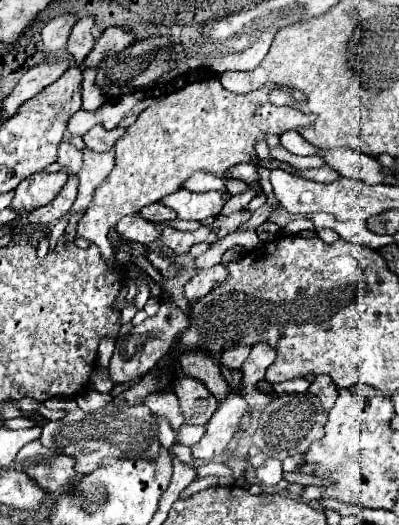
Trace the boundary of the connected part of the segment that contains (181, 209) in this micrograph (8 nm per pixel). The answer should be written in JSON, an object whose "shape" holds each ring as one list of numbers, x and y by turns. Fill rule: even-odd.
{"shape":[[180,188,178,192,160,198,160,204,172,208,180,220,198,220,198,222,218,216,224,202,226,200,222,198,220,192,190,192,186,188]]}

